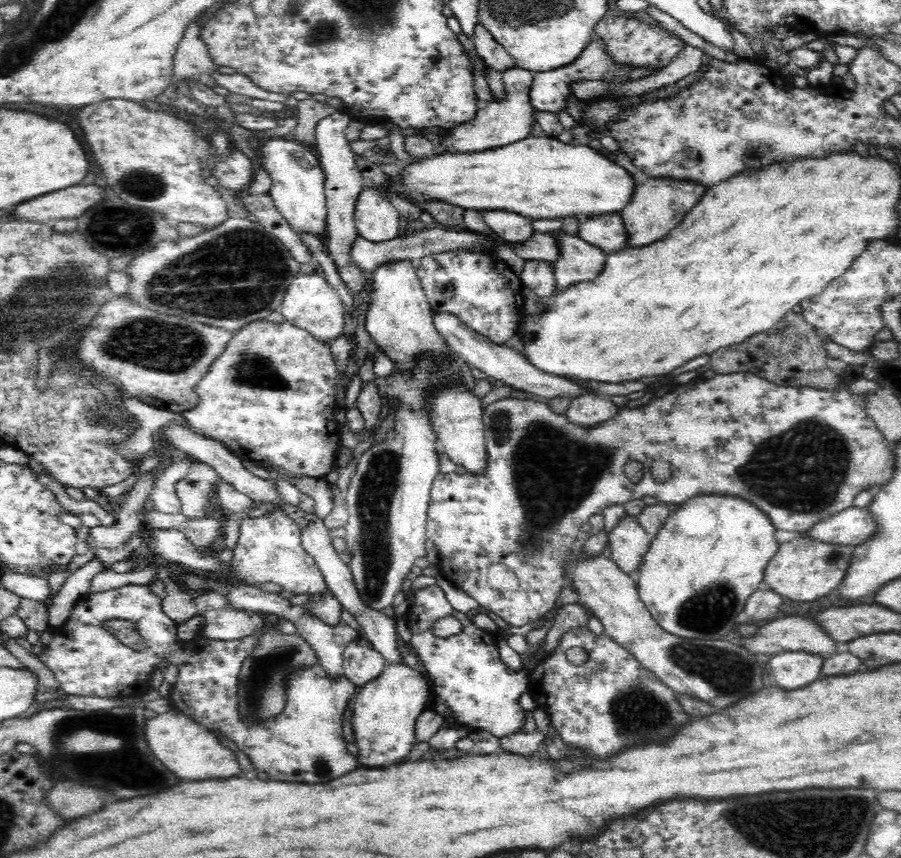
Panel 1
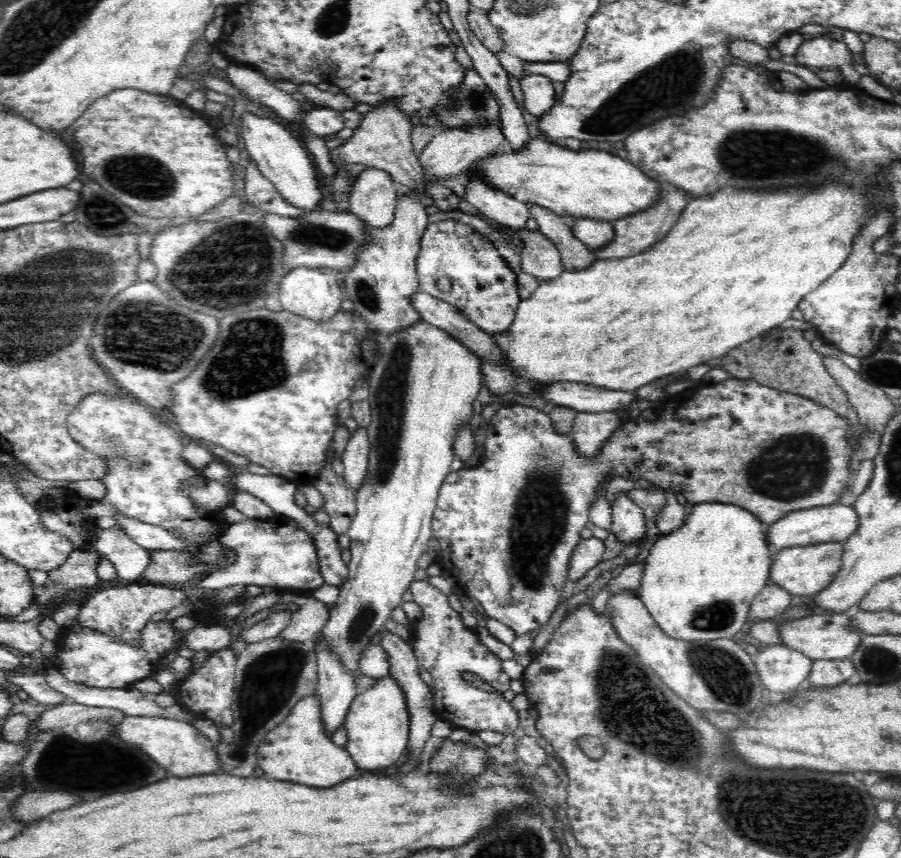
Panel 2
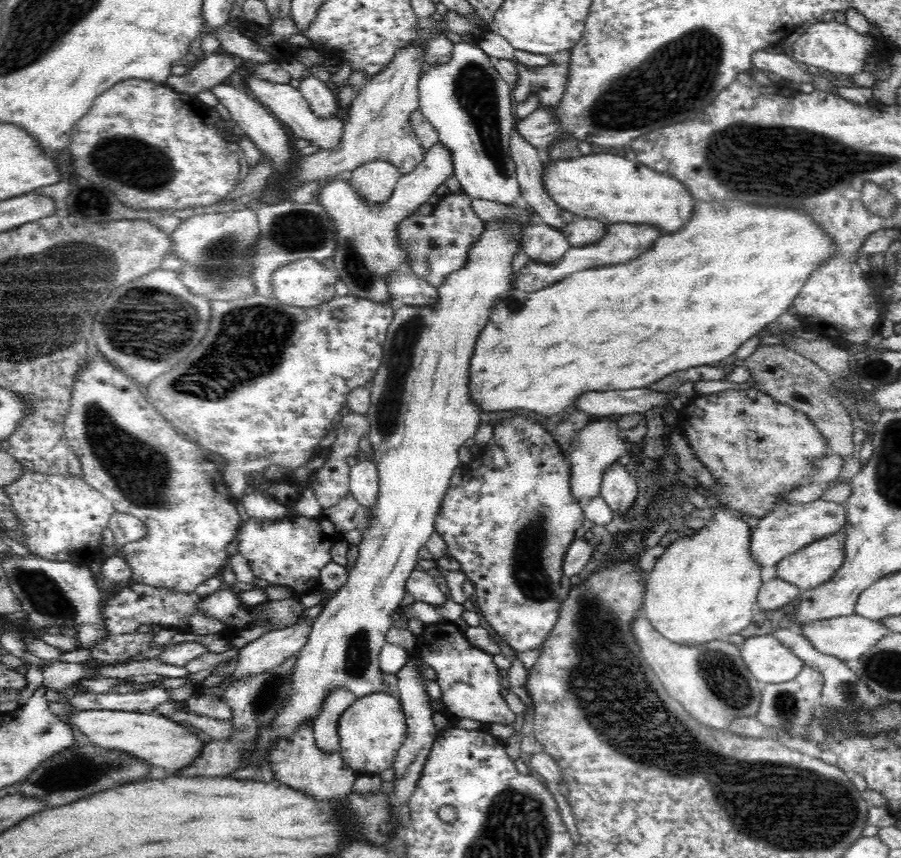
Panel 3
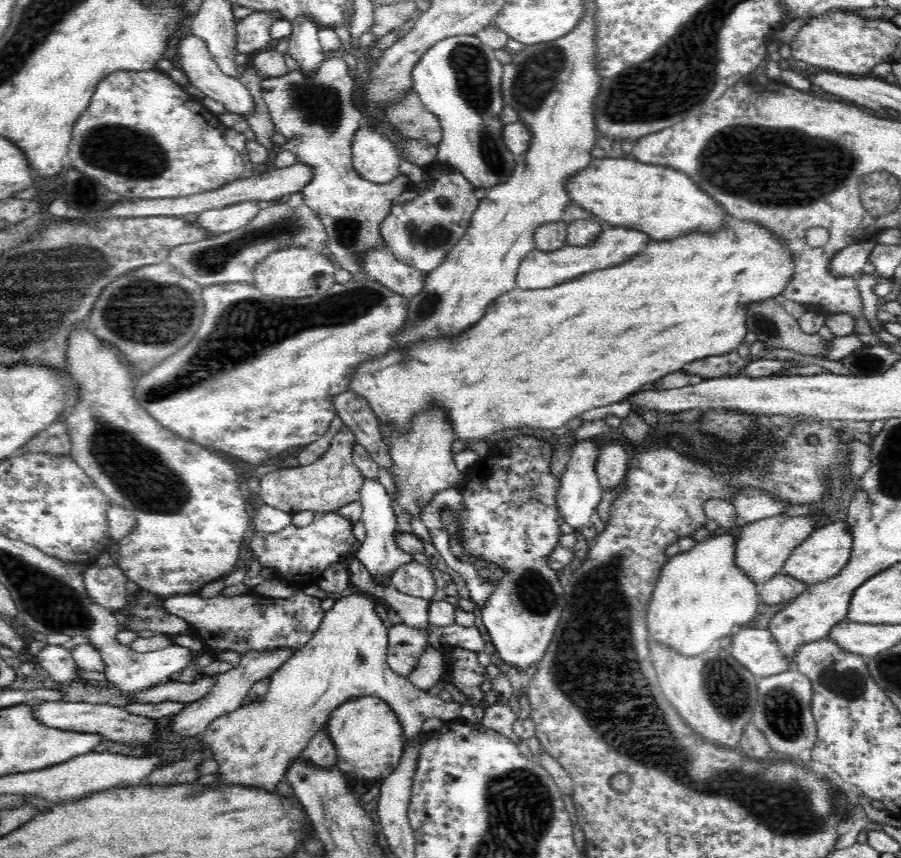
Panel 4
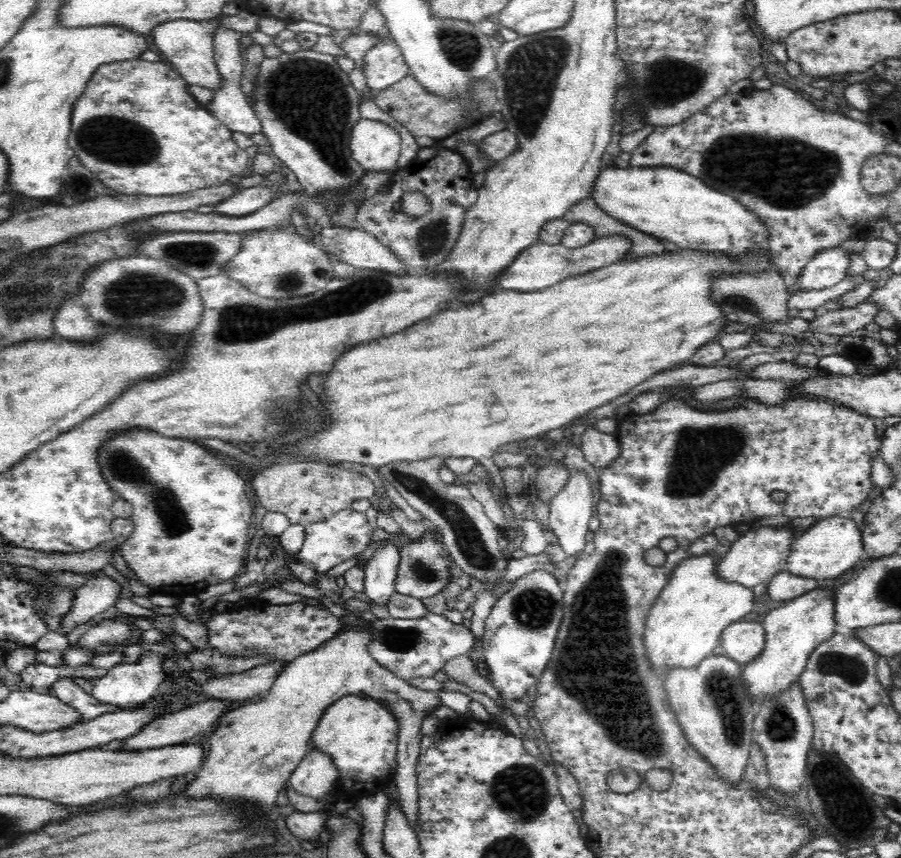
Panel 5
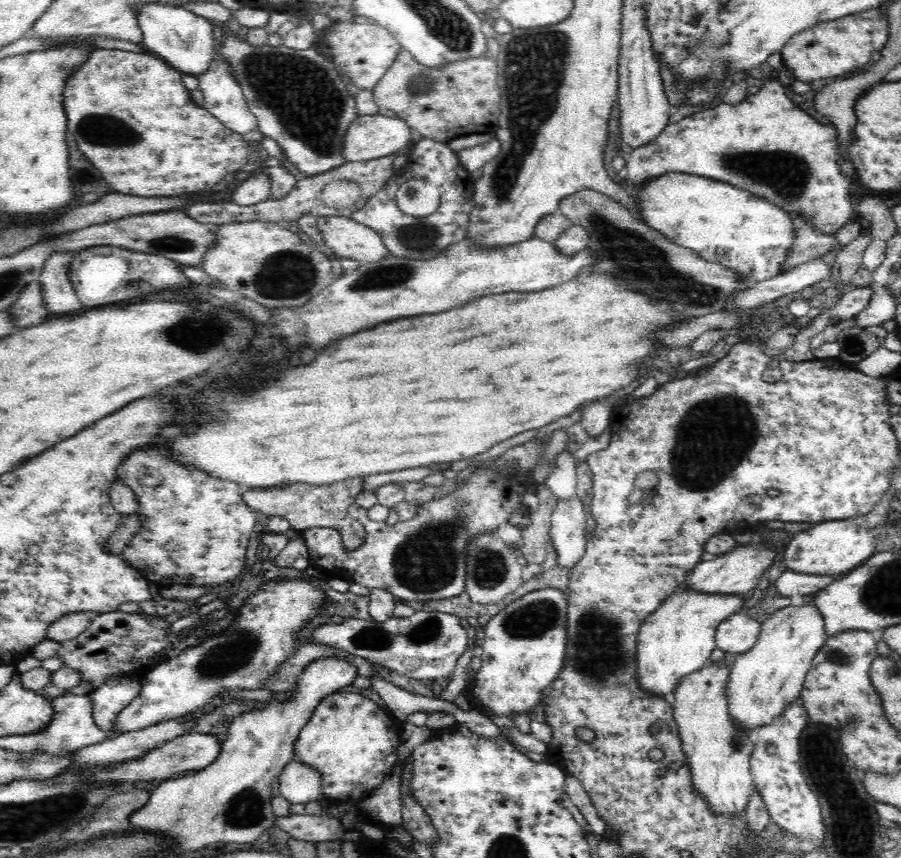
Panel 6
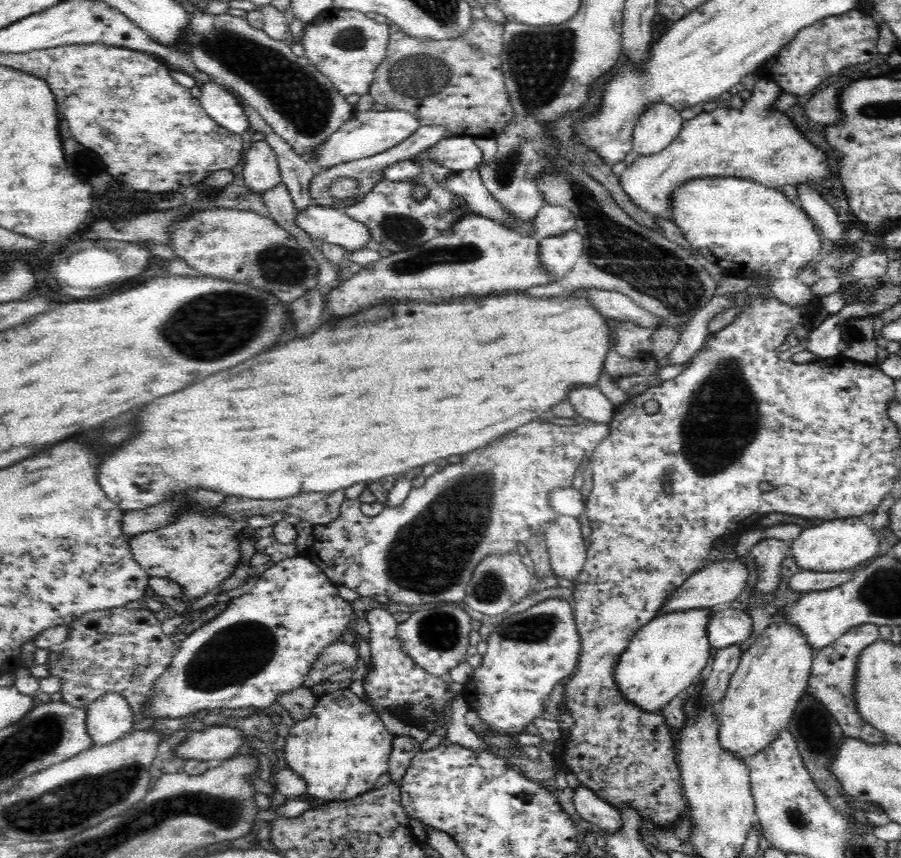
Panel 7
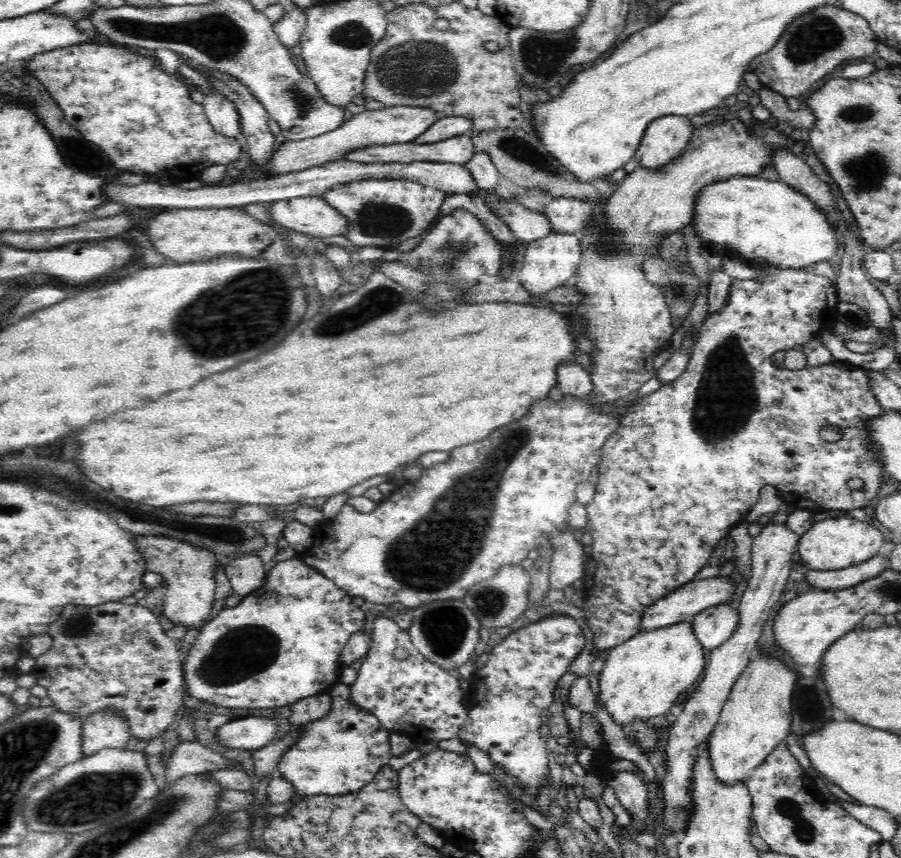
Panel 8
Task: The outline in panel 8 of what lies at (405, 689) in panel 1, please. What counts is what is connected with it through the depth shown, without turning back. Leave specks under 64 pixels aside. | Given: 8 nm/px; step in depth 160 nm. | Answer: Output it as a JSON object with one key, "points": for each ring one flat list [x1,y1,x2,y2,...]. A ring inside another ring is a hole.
{"points":[[339,682,328,692,332,697,332,710,321,719,311,721,302,728,302,736,296,740,296,744,290,747,281,757,278,763,277,775,282,776,291,785,295,792,304,796,317,796,321,794,341,795,360,790,363,786,373,782,378,770,388,765,392,754,390,752,389,730,370,714,368,710,356,706,350,698,350,685]]}

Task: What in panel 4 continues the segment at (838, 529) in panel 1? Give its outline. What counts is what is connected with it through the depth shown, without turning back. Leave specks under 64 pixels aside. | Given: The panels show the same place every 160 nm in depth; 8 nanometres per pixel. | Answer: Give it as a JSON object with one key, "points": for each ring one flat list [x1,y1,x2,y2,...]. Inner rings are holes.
{"points":[[817,512,787,517,784,513,770,518,764,518,747,523,737,530,735,542,735,565,757,584,761,585,774,575,783,573,784,564,789,554,806,540,818,527,828,521,829,516,819,515]]}

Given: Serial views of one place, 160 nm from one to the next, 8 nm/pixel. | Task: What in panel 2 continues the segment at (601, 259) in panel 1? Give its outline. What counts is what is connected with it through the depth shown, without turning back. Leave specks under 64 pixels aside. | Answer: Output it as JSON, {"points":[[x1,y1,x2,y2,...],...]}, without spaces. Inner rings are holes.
{"points":[[528,204,531,218,538,223,539,230,554,243,554,246,562,255,564,270,575,271,589,267,598,260,593,255,593,249,580,242,572,232,572,229,562,222,563,216,554,214,542,206]]}

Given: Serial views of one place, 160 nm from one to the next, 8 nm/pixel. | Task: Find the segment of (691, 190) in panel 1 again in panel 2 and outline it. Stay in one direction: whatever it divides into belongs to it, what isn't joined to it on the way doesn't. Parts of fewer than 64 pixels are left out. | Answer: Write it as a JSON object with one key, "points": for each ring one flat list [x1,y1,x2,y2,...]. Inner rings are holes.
{"points":[[662,184,660,186,660,196,662,196,662,198,660,198,658,206,654,206,654,208,646,210,646,212,634,214,634,216,630,216,630,218,620,218,618,222,614,222,612,226,615,235,612,242,609,242,606,246,593,249,593,255,600,260,626,258,649,249,652,244,656,244,656,242,662,240,662,238,670,232,671,228,674,228,674,225,678,222,684,210,684,206,688,204,686,203,687,193,683,188,678,188,673,184]]}

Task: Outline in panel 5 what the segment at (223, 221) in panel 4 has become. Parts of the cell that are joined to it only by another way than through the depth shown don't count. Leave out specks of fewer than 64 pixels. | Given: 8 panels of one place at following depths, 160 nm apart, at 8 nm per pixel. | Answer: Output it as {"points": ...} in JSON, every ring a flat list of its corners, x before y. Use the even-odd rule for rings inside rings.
{"points":[[265,185,242,189,232,197,215,205,215,211,230,216,244,216,256,213,272,200,273,192]]}

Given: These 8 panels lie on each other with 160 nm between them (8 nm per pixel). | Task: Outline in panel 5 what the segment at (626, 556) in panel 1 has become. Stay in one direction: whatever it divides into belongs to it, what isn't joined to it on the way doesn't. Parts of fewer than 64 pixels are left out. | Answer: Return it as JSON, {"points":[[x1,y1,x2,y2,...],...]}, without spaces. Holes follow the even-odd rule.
{"points":[[586,426,581,436,584,456,596,470,606,468,619,453,619,440,614,434,600,432,595,426]]}

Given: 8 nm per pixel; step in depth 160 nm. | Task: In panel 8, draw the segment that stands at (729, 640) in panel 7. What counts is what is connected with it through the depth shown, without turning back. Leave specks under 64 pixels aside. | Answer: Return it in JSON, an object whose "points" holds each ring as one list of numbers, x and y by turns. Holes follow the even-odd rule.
{"points":[[726,603,710,606,689,620,698,642,706,650,718,648,738,627,739,612]]}

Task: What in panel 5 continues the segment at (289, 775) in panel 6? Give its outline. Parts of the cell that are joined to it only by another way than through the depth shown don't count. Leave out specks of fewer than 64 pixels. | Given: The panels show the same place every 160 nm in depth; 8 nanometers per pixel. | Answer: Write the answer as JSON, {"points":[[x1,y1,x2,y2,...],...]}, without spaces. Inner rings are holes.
{"points":[[315,748,310,749,292,771,287,784,298,794,314,799,324,798,337,789,339,772,332,759]]}

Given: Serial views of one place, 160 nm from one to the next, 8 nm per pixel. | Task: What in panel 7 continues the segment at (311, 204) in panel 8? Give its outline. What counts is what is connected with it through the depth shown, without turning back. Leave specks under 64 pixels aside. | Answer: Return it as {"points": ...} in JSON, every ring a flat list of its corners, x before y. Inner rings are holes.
{"points":[[312,204,296,213,295,223,314,239,340,245,348,252,366,246,371,240,367,226,350,218,342,208]]}

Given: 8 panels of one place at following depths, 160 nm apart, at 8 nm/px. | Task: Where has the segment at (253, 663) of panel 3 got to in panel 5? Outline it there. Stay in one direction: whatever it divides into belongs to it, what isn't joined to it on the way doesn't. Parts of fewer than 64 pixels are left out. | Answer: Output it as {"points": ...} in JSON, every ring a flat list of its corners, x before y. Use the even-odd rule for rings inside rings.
{"points":[[208,699,175,713,164,714,146,725,138,734,122,739,122,748,124,751,139,751,196,740,214,728,219,718,229,710,232,703,232,700]]}

